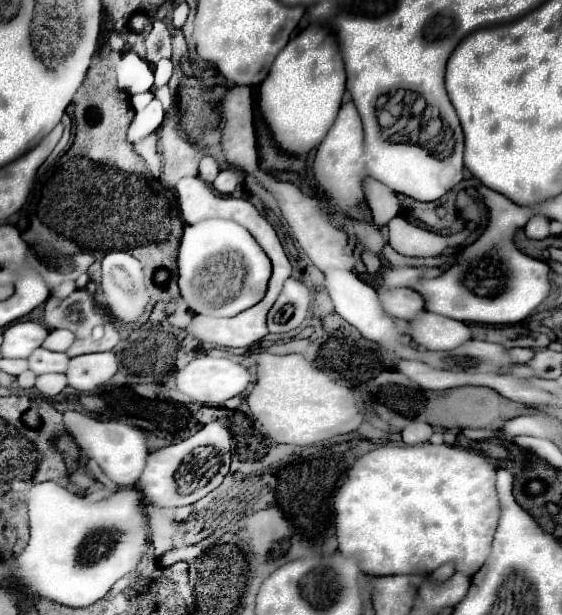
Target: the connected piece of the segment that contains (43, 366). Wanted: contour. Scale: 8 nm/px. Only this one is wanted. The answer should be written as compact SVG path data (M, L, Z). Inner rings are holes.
M38 348L38 350L28 358L28 364L30 364L30 370L32 370L32 372L36 372L36 374L46 374L46 372L62 372L62 368L66 368L68 360L70 360L70 358L68 358L66 354L56 354L56 352Z

